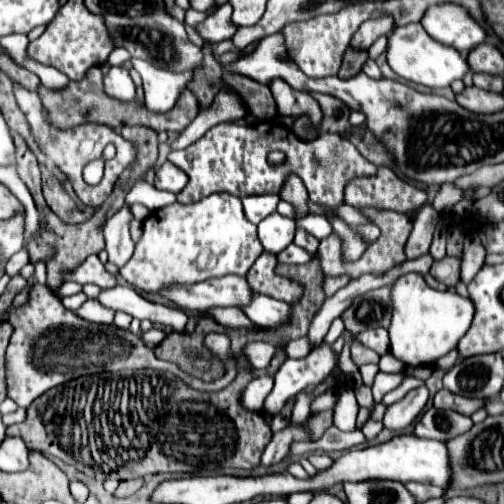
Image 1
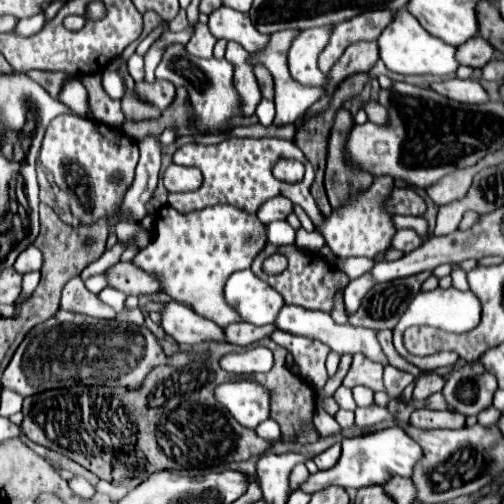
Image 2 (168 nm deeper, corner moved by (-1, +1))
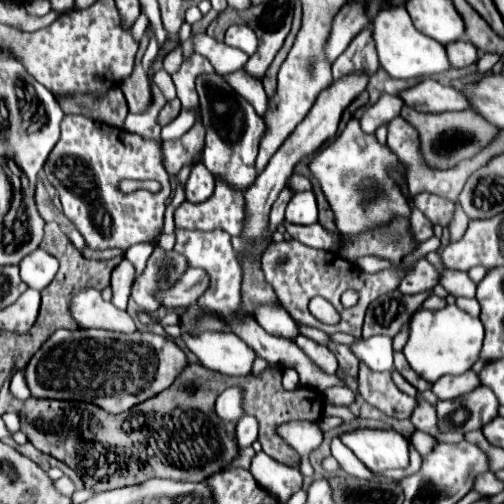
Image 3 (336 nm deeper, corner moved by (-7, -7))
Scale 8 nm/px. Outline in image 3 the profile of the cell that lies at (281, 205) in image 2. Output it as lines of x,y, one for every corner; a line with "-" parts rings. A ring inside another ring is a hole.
296,192
288,202
286,220
292,224
314,224
318,220
316,198
312,192

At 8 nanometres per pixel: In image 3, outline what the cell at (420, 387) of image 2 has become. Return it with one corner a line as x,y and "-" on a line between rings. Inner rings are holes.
468,370
460,376
444,376
440,378
436,384
432,384
432,390
436,392
436,396
440,400
454,400
458,396
464,396
468,392
472,392
472,388
478,388
480,378
474,370

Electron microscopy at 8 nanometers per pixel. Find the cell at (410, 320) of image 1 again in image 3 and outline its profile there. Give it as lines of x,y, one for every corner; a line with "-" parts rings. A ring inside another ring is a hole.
448,304
444,310
418,310
412,318
410,338
404,346
404,356
424,380
436,382
446,374
464,374
480,358
484,328
480,318
472,318
462,312
456,304

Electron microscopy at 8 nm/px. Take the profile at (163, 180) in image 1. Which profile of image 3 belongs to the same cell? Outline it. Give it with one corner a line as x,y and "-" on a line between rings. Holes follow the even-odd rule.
198,162
192,168
192,174
186,184
186,200
188,202
204,202
210,196
212,196
212,174
208,172
208,168
202,162

